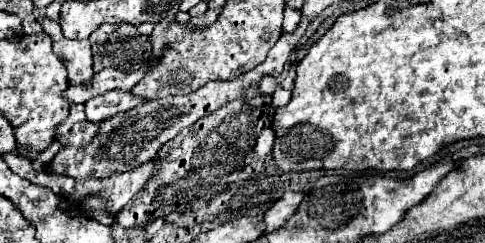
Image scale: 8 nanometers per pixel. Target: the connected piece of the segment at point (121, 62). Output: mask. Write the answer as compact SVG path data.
M120 23L100 25L90 35L94 51L94 71L114 67L118 71L136 71L152 55L152 45L146 35L140 35L134 25Z

